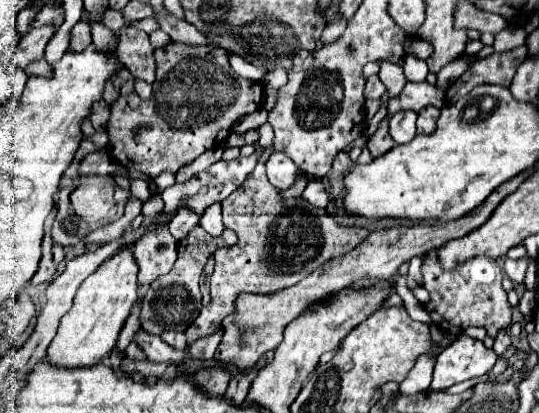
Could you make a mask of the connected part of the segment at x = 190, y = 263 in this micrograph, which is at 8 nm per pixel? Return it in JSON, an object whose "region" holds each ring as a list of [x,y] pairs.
{"region":[[[201,225],[193,227],[185,239],[179,241],[179,257],[173,269],[151,283],[147,295],[141,301],[141,327],[151,335],[161,335],[163,331],[185,331],[193,319],[197,319],[201,311],[201,293],[199,293],[199,279],[207,259],[225,245],[235,245],[237,235],[231,229],[225,229],[221,237],[209,235]]]}

